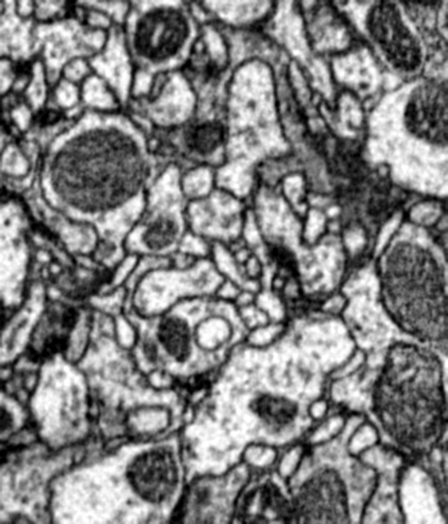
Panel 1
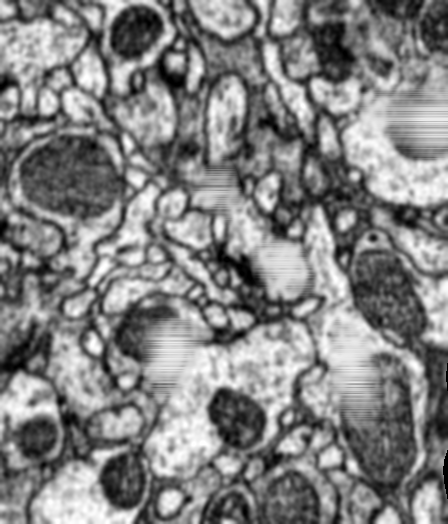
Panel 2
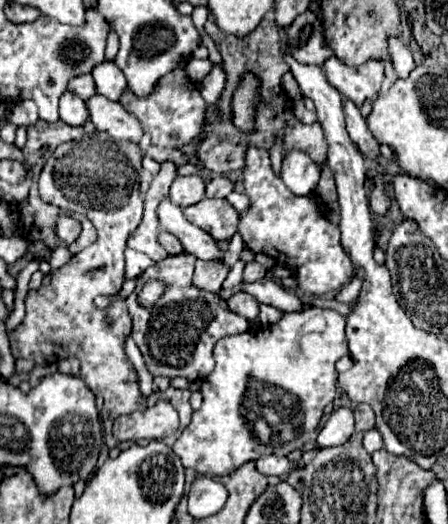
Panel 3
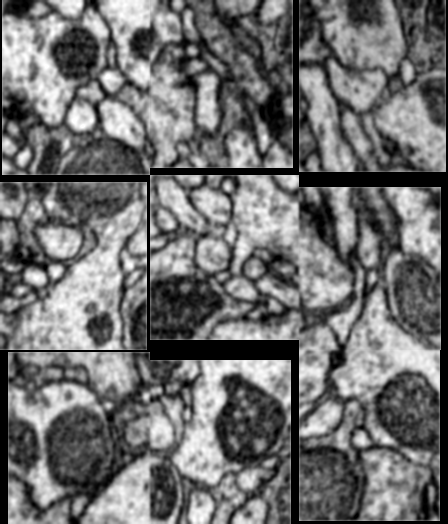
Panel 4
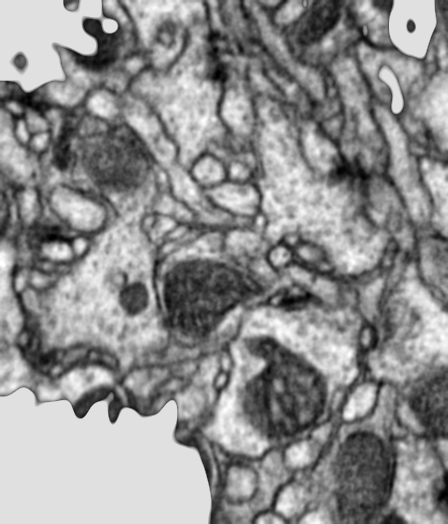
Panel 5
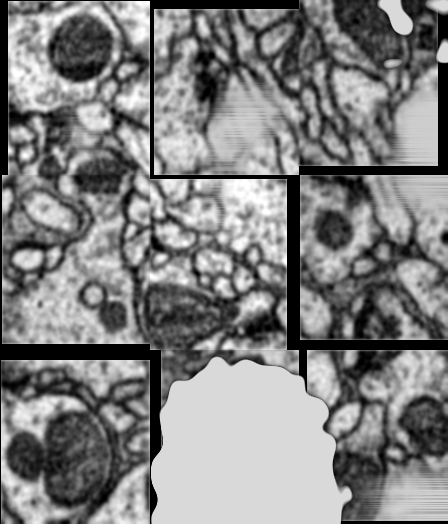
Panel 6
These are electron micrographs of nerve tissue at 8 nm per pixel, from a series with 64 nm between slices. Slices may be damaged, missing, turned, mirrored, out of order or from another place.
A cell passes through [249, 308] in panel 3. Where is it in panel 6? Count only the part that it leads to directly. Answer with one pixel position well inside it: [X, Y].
[221, 285]

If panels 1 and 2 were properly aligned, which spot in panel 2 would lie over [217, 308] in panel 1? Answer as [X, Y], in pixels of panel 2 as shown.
[184, 311]

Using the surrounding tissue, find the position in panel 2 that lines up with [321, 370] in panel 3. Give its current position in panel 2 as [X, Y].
[284, 381]

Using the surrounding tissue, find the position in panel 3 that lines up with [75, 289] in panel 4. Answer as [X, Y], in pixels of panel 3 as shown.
[78, 277]

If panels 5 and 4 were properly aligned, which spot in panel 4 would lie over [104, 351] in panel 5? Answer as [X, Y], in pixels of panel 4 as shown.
[79, 373]

